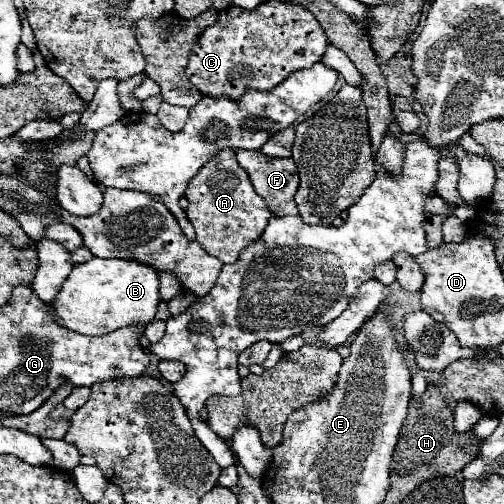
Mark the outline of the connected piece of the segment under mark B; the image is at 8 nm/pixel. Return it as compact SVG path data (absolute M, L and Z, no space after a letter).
M93 257L91 261L73 267L61 287L61 293L51 305L57 311L59 325L83 335L103 335L127 325L141 323L141 327L145 327L153 323L159 303L161 295L157 269L137 261Z

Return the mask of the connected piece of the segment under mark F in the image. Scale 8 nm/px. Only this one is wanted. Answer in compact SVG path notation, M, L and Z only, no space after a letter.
M237 149L237 161L273 215L299 215L293 199L299 187L299 173L291 157L275 159L261 151Z

